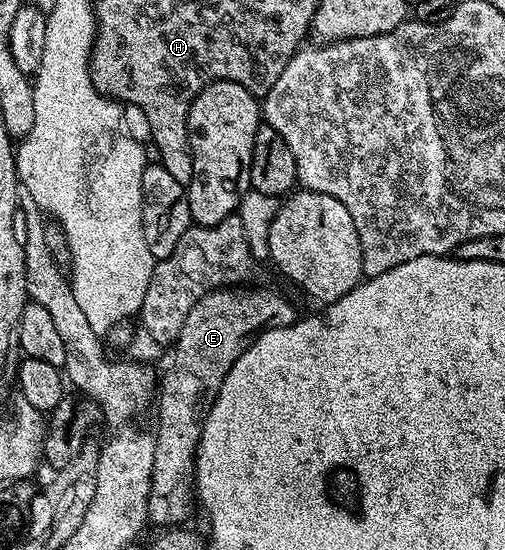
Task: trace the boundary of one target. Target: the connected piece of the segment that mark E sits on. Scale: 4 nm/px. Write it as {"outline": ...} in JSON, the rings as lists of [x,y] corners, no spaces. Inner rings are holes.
{"outline":[[[223,286],[208,292],[188,310],[188,318],[184,318],[184,326],[180,326],[180,334],[169,349],[170,357],[166,360],[166,369],[160,372],[156,384],[156,408],[158,404],[158,428],[154,432],[154,457],[152,458],[152,474],[150,475],[150,493],[146,515],[149,523],[158,526],[178,526],[190,516],[190,496],[192,500],[192,477],[194,475],[194,457],[198,443],[202,437],[202,421],[210,412],[211,406],[220,394],[220,386],[232,370],[236,358],[248,350],[248,346],[260,333],[268,328],[287,328],[299,319],[300,312],[282,292],[274,288],[246,288],[250,286]]]}

